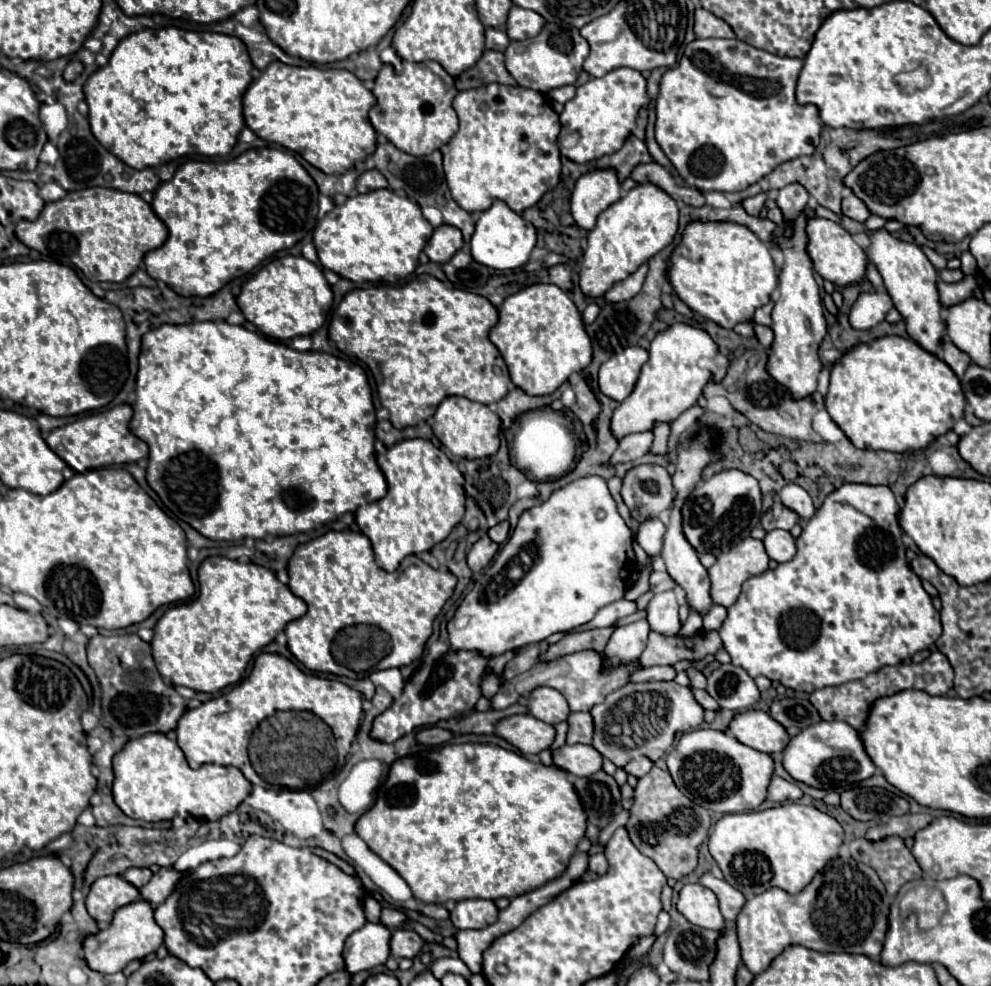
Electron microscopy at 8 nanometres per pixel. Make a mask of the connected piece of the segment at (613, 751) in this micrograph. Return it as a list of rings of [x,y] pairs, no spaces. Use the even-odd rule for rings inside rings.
[[[674,681],[630,683],[608,695],[608,699],[590,713],[596,727],[592,747],[618,767],[624,767],[640,755],[658,761],[672,747],[676,733],[692,731],[704,723],[704,709],[692,697],[692,689]]]

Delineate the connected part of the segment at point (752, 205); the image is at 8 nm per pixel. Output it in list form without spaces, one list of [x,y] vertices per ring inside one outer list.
[[[763,192],[756,196],[750,197],[743,202],[745,211],[750,215],[759,215],[762,210],[765,201],[767,199],[767,193]]]

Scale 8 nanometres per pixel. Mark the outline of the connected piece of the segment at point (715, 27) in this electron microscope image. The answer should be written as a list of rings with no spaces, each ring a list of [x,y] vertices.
[[[696,9],[696,17],[694,17],[694,33],[696,37],[704,39],[704,37],[726,37],[726,39],[734,39],[734,31],[730,29],[730,25],[722,19],[718,19],[716,15],[712,15],[706,9]]]

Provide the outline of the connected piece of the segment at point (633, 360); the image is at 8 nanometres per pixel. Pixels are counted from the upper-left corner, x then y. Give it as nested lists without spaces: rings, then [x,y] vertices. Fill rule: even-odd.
[[[628,347],[622,353],[616,353],[616,357],[610,357],[600,367],[600,391],[614,401],[624,401],[640,375],[640,367],[646,363],[648,351],[642,347]]]

